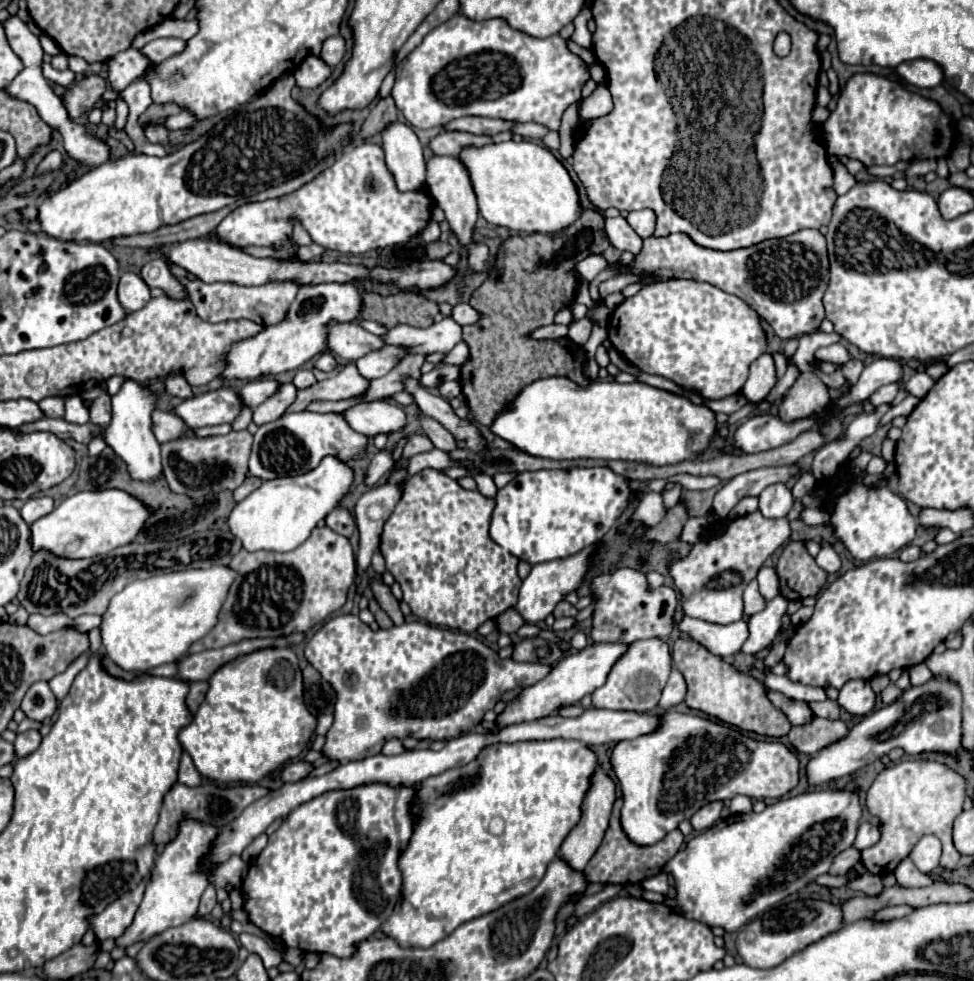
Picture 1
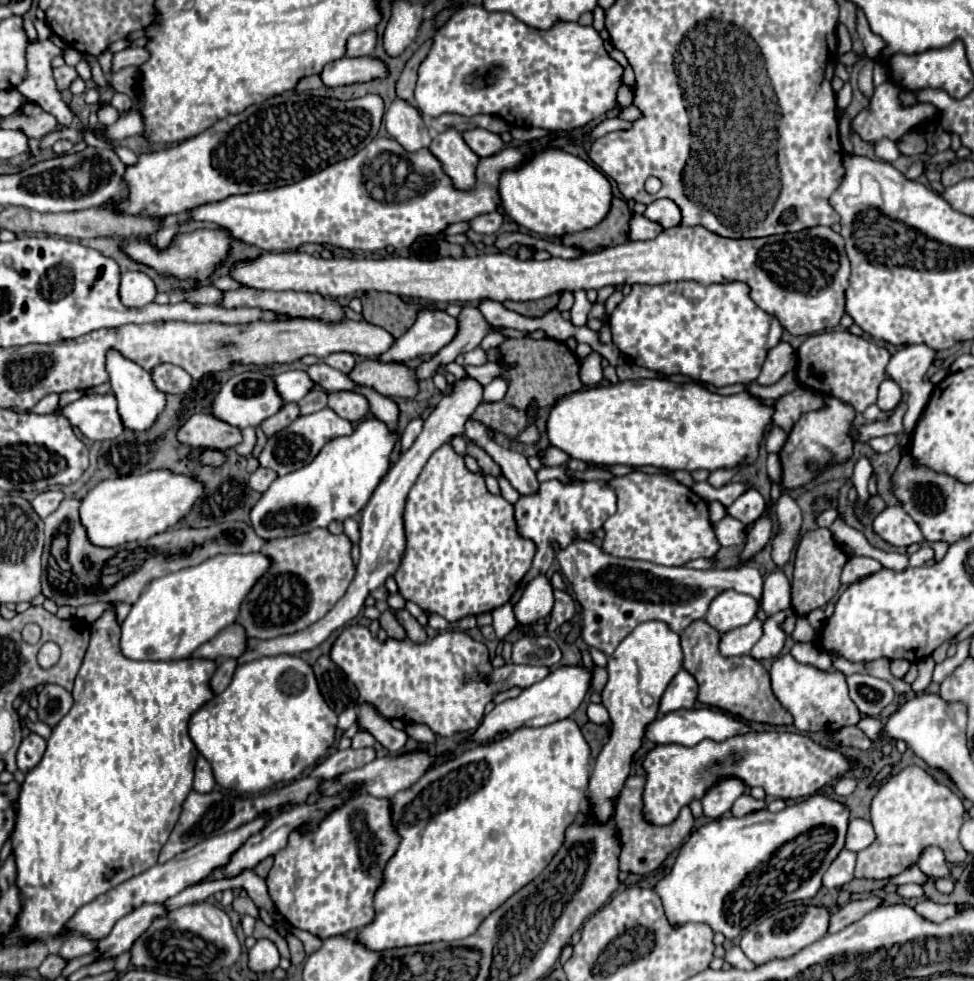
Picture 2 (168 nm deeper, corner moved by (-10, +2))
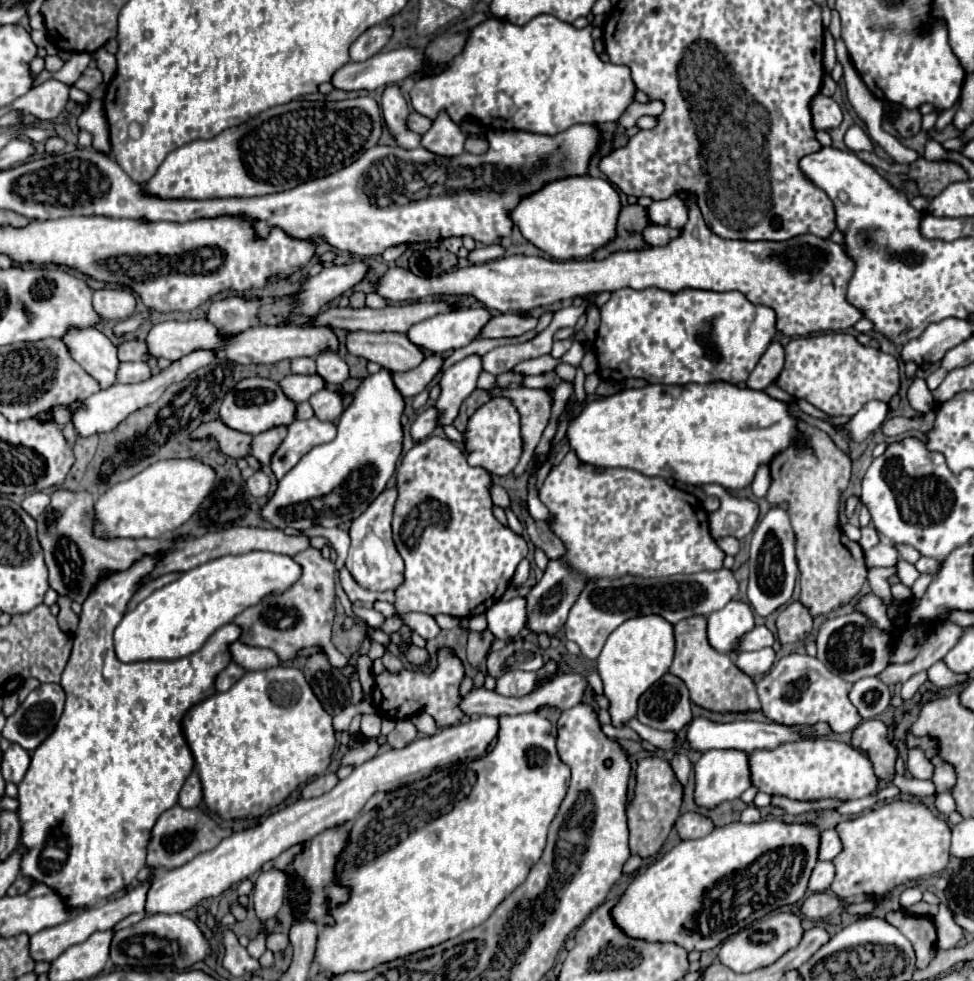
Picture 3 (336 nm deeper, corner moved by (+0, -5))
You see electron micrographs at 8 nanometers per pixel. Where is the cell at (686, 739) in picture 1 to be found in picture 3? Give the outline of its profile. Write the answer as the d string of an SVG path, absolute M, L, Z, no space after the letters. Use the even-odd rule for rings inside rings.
M804 739L796 743L784 743L774 751L750 753L752 783L768 795L784 795L796 801L840 799L852 801L868 797L878 789L878 777L870 759L852 745L832 739Z

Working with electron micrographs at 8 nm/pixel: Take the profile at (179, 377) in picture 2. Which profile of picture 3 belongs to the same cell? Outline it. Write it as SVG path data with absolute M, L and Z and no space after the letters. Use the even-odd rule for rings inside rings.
M130 361L130 363L120 363L118 365L118 379L116 383L140 383L148 379L150 367L144 361Z

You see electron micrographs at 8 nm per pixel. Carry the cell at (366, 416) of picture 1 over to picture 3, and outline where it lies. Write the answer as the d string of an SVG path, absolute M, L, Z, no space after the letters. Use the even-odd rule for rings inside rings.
M322 389L322 391L314 393L308 399L308 403L312 405L312 409L314 409L314 413L316 413L318 419L330 421L330 423L334 423L342 415L342 411L344 411L342 397L338 397L338 393L328 391L328 389Z

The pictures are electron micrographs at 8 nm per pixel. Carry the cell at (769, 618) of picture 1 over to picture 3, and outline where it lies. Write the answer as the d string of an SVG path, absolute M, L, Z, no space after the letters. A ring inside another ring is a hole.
M766 647L760 651L742 651L736 657L736 667L748 677L760 677L770 671L774 663L774 649Z

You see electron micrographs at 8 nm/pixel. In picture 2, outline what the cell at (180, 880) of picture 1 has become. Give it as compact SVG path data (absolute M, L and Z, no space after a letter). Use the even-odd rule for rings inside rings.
M142 904L116 922L114 930L98 942L98 950L104 954L104 958L120 956L132 948L132 944L148 930L148 924L156 920L156 916L168 916L168 908L164 904Z

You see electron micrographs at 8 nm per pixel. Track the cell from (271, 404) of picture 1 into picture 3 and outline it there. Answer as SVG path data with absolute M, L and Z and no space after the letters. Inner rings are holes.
M274 427L270 431L264 431L264 433L256 435L254 441L252 441L252 455L260 463L270 465L270 459L274 455L274 451L280 447L284 437L286 437L286 427Z

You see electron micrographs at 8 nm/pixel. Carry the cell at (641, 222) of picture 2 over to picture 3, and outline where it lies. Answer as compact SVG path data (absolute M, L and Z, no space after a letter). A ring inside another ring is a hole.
M648 225L644 229L644 239L654 247L664 247L672 239L676 239L680 233L682 233L682 229L672 229L672 227L662 227L662 225Z

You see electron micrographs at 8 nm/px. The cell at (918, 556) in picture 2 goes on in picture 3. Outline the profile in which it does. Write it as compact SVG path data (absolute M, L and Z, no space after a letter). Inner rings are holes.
M920 557L920 561L916 563L916 569L920 573L928 573L928 575L936 575L938 573L938 567L940 567L940 561L930 559L930 557Z

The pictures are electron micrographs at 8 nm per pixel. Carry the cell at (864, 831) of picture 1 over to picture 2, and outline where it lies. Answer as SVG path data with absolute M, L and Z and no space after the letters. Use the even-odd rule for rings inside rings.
M854 818L848 826L848 836L846 836L846 848L852 852L860 852L868 848L876 840L874 826L868 820Z

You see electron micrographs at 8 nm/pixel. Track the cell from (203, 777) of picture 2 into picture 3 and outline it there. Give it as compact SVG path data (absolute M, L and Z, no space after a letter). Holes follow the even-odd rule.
M192 771L192 775L186 779L184 787L180 789L178 795L178 805L180 807L198 807L198 803L202 801L202 787L200 787L200 779L198 773Z

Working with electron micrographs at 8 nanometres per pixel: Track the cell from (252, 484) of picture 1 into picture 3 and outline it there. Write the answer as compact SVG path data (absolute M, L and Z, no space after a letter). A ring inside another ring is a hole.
M256 471L246 483L248 483L248 489L254 497L264 497L270 489L270 477L264 471Z

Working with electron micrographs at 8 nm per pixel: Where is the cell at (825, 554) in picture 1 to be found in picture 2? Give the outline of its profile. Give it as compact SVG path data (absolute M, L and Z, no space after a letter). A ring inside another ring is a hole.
M852 556L844 570L842 570L842 582L844 584L852 584L864 576L870 576L874 572L878 572L882 568L882 564L874 558L864 558L864 556Z

